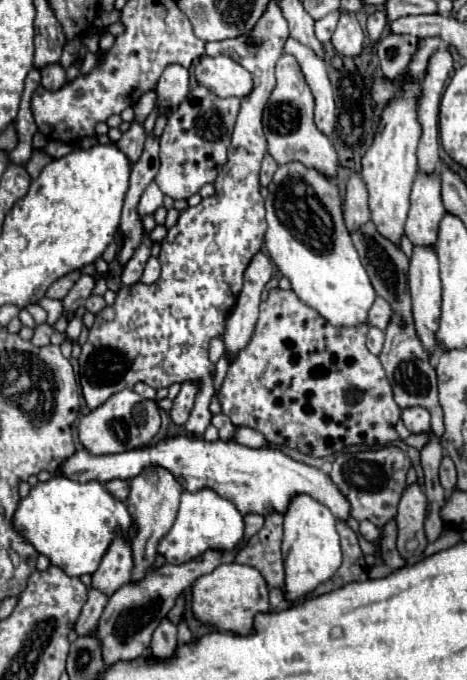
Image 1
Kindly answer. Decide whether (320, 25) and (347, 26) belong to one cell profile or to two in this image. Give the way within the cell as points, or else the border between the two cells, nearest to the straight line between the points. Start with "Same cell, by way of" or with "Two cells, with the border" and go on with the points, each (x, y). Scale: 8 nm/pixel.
Two cells, with the border (330, 44), (332, 41), (332, 35), (336, 30), (337, 22), (341, 12)

